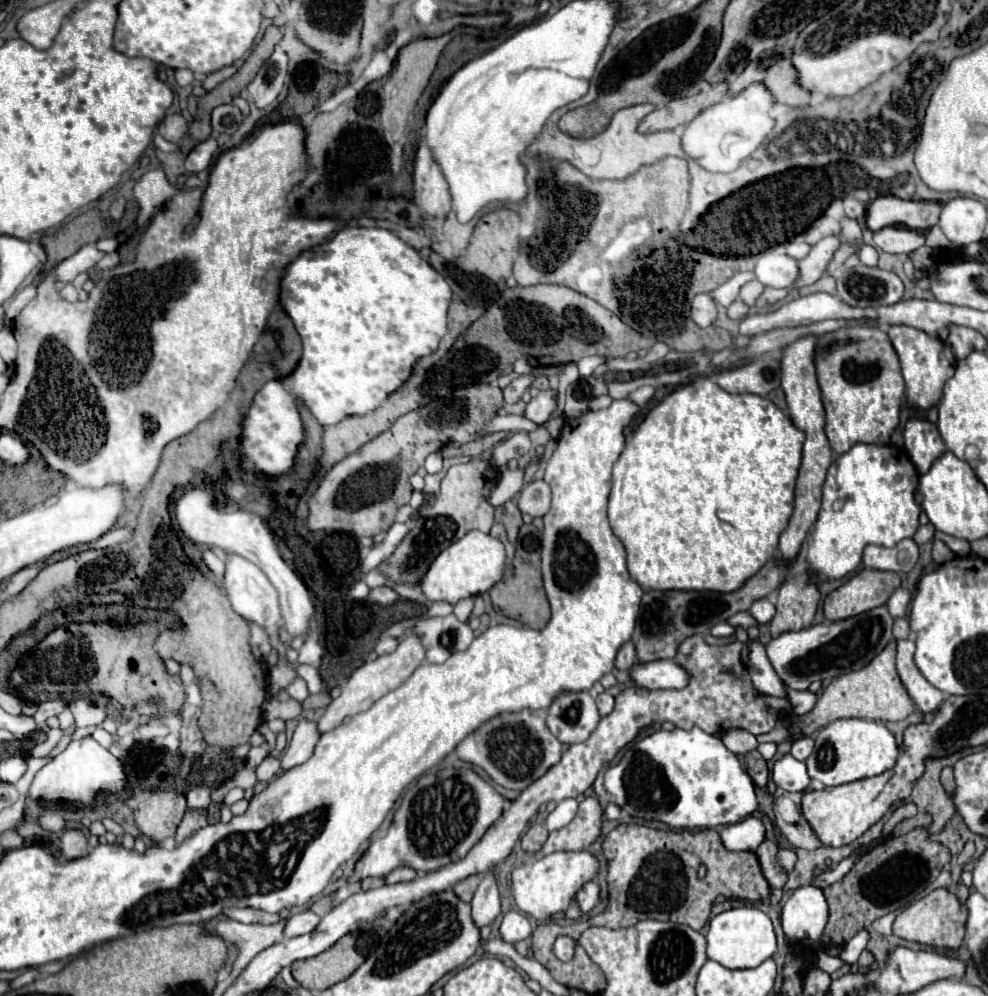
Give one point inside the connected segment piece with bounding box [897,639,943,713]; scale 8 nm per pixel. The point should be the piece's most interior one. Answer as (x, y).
(927, 698)

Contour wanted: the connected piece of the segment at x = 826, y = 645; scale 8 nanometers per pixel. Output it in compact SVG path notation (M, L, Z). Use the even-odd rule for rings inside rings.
M881 605L843 621L825 621L801 631L783 633L767 645L767 655L785 687L805 691L813 681L823 681L827 677L833 679L837 675L863 669L893 639L891 627L893 617L887 607Z

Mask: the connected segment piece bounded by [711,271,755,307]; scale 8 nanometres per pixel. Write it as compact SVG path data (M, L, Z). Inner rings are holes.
M749 271L749 273L737 273L737 275L733 275L729 281L725 281L723 285L719 285L711 295L713 295L713 299L717 301L717 303L721 303L723 307L729 307L735 299L737 299L737 295L739 295L739 289L747 283L747 281L751 281L751 279L755 279L755 275Z

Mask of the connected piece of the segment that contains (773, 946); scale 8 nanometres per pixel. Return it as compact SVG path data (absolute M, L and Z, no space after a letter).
M755 907L729 909L715 915L707 933L707 957L727 969L751 969L769 959L777 951L777 939L771 919Z

